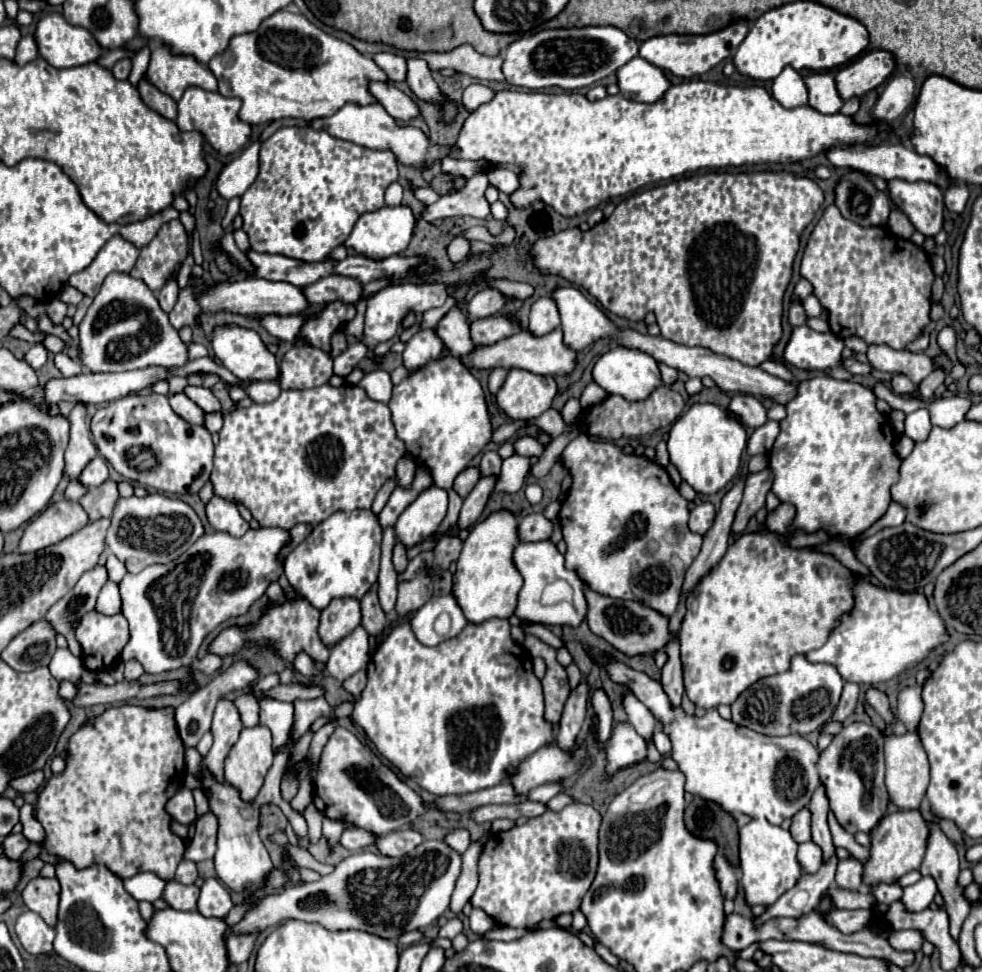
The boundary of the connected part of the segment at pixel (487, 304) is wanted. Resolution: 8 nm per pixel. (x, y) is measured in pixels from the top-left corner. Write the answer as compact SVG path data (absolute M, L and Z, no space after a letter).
M483 288L479 290L471 302L469 302L469 320L479 320L479 318L487 318L495 312L499 312L505 304L507 304L507 296L503 292L499 292L497 288Z

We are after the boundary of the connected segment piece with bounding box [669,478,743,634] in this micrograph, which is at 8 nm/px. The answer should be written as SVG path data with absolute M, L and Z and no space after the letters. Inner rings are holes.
M739 478L733 488L723 496L721 502L721 510L717 512L715 524L711 526L711 530L703 536L703 546L701 552L697 554L697 558L693 560L693 564L689 566L687 574L685 574L685 584L683 584L683 600L681 606L677 608L677 612L671 616L671 632L677 634L679 624L683 620L685 614L685 596L691 592L691 588L699 582L699 578L709 572L711 568L717 566L717 562L723 558L723 554L727 552L729 546L729 532L731 532L731 524L735 520L735 512L741 504L741 496L743 496L743 478Z

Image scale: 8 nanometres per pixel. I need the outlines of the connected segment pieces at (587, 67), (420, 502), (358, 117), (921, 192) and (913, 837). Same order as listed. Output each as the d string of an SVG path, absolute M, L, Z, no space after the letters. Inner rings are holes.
M585 26L567 30L543 30L527 38L515 40L503 52L503 74L509 84L531 90L561 86L563 90L579 90L591 86L617 68L625 66L639 54L639 42L629 38L615 26Z
M429 486L401 512L395 524L397 538L409 548L421 542L425 536L437 532L447 514L447 492L437 486Z
M347 104L337 114L329 116L329 118L313 120L313 122L309 122L309 126L315 128L315 130L327 130L331 136L337 136L337 138L343 138L343 140L351 140L351 142L361 144L361 146L367 146L367 148L393 150L395 156L403 164L419 164L419 166L425 166L425 162L441 160L443 156L449 156L449 148L431 144L429 138L419 128L411 128L411 126L401 128L401 126L397 126L395 120L379 104L369 104L369 106Z
M891 180L889 196L923 236L935 236L943 228L943 192L937 184Z
M899 810L893 814L885 814L871 838L871 858L865 864L863 884L891 884L895 878L911 870L919 870L925 856L925 844L929 840L929 822L919 810Z

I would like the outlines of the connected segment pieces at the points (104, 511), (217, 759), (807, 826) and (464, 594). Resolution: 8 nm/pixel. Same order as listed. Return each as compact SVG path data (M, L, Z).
M105 480L105 484L89 488L87 494L79 500L79 504L89 514L91 520L101 520L105 516L111 516L117 498L119 498L117 484L113 480Z
M219 700L217 708L215 708L215 716L213 716L213 726L211 726L215 742L209 750L209 754L203 758L209 772L219 782L223 782L223 760L225 760L227 752L231 750L231 746L237 742L241 730L243 730L243 724L241 724L237 706L231 700Z
M801 808L801 812L797 812L793 816L789 832L795 838L795 842L799 842L799 844L811 840L811 816L809 816L809 808Z
M497 510L489 518L477 522L461 550L457 560L457 574L453 584L453 596L463 608L469 622L485 622L489 618L509 618L517 604L521 590L521 574L513 564L513 548L519 542L517 536L519 518L509 510Z

